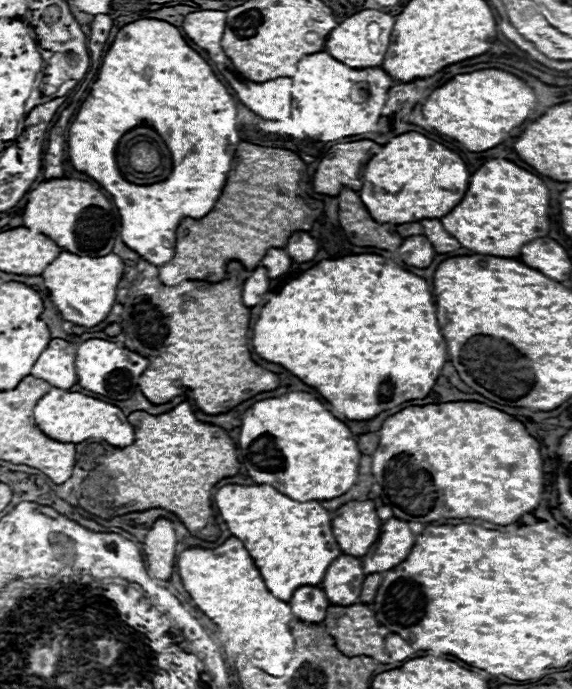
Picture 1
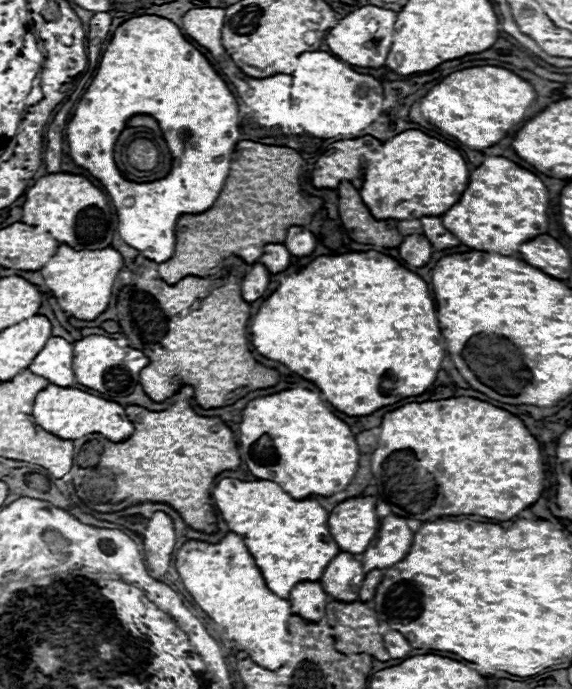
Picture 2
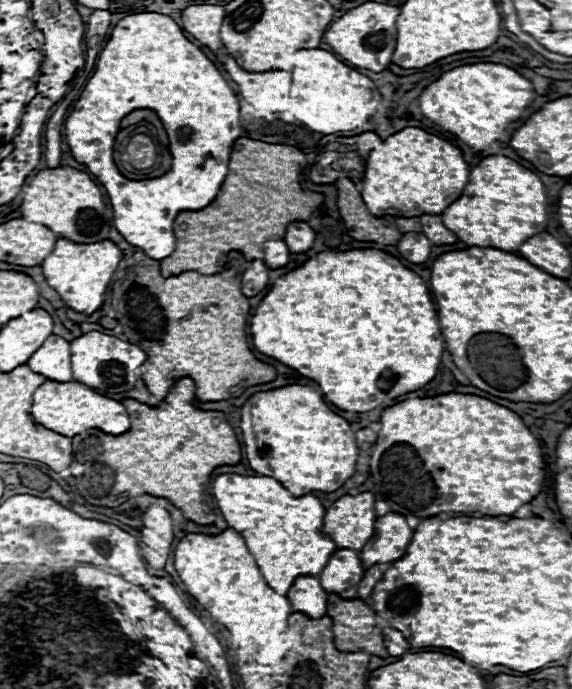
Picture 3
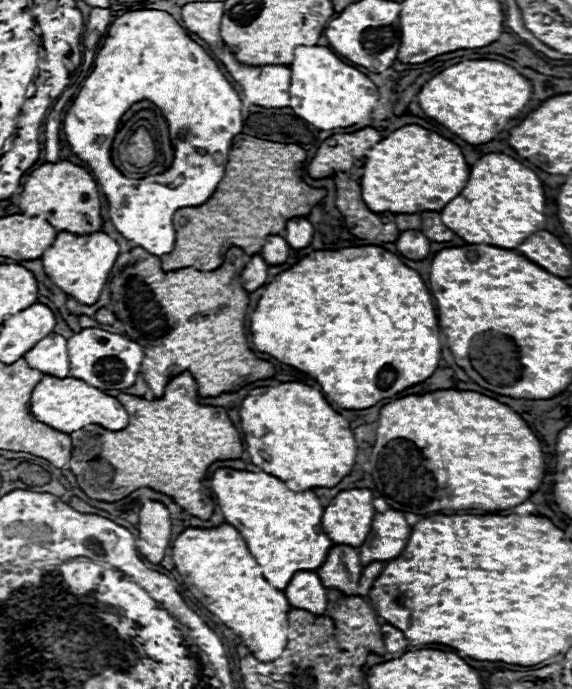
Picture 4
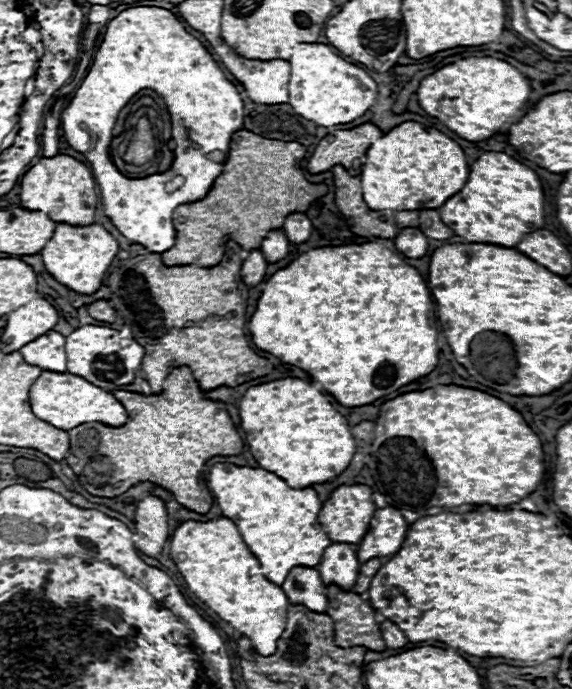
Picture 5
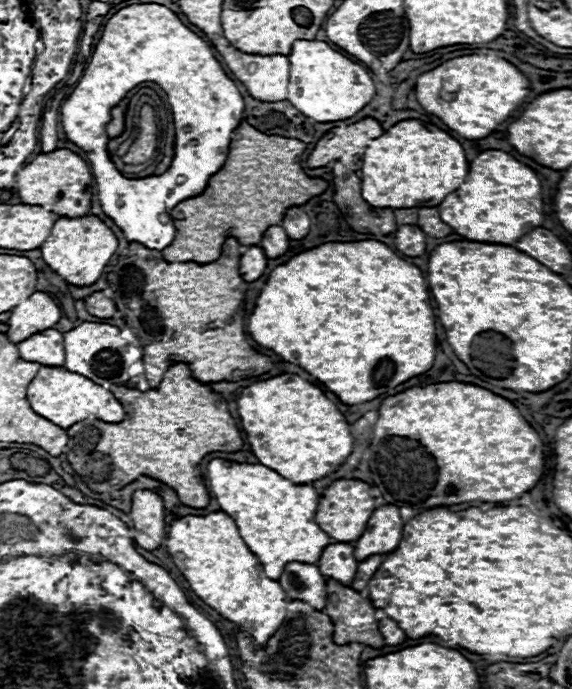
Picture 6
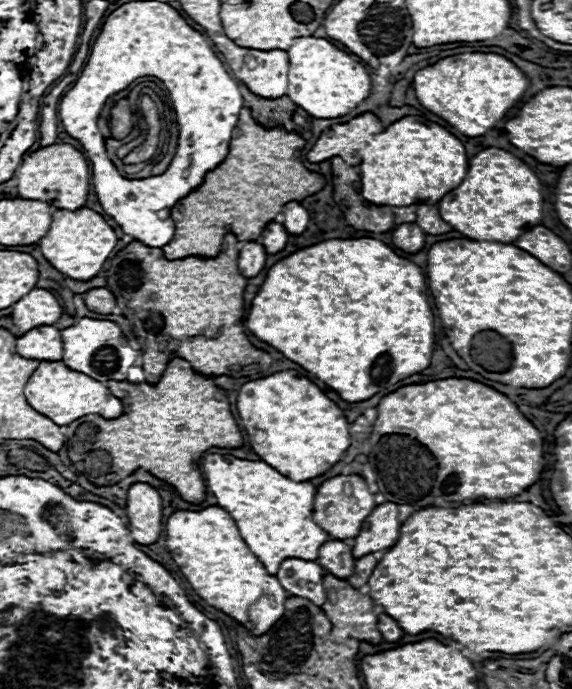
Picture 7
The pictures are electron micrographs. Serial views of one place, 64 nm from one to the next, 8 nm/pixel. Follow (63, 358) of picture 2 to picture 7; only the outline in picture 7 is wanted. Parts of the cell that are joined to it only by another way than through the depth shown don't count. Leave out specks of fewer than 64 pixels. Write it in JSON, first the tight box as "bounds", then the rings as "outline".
{"bounds":[16,326,64,362],"outline":[[[54,326],[34,328],[32,332],[26,332],[24,336],[16,338],[16,352],[28,360],[60,362],[64,356],[60,330]]]}

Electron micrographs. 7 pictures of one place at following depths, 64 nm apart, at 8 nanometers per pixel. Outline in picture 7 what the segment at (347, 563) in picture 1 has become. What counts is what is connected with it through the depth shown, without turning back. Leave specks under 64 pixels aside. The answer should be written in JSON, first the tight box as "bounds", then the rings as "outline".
{"bounds":[316,540,354,580],"outline":[[[328,540],[324,548],[320,548],[320,556],[316,562],[324,568],[324,572],[348,580],[354,572],[354,556],[352,556],[352,546],[346,544],[344,540]]]}

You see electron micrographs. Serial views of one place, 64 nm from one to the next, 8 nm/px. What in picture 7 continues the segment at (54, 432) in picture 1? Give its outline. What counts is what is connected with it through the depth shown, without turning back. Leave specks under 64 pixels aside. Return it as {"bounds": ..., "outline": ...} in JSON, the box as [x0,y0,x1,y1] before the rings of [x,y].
{"bounds":[24,362,124,426],"outline":[[[40,362],[40,366],[36,368],[36,372],[24,388],[24,396],[36,412],[48,416],[58,426],[68,426],[74,420],[88,414],[96,414],[108,420],[124,414],[122,402],[116,396],[112,396],[104,384],[92,380],[90,376],[84,376],[82,372],[70,370],[64,362]]]}

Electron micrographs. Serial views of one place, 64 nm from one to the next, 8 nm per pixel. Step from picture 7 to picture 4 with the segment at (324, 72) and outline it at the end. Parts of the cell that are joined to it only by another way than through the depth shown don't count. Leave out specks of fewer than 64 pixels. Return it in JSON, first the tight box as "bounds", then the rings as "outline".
{"bounds":[286,46,380,130],"outline":[[[324,46],[296,48],[290,70],[290,104],[286,107],[292,108],[298,118],[306,120],[318,130],[350,128],[362,122],[378,104],[380,96],[376,84],[360,70],[344,64]]]}

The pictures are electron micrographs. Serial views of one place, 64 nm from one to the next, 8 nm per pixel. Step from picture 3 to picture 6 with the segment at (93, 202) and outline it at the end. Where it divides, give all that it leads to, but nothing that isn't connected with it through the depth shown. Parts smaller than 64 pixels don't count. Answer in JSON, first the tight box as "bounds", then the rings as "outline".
{"bounds":[16,148,92,218],"outline":[[[66,148],[50,154],[38,154],[30,164],[26,164],[16,174],[16,184],[20,200],[24,204],[42,206],[54,216],[66,216],[66,218],[80,218],[90,214],[92,190],[88,190],[88,186],[92,184],[92,172],[78,154]]]}

